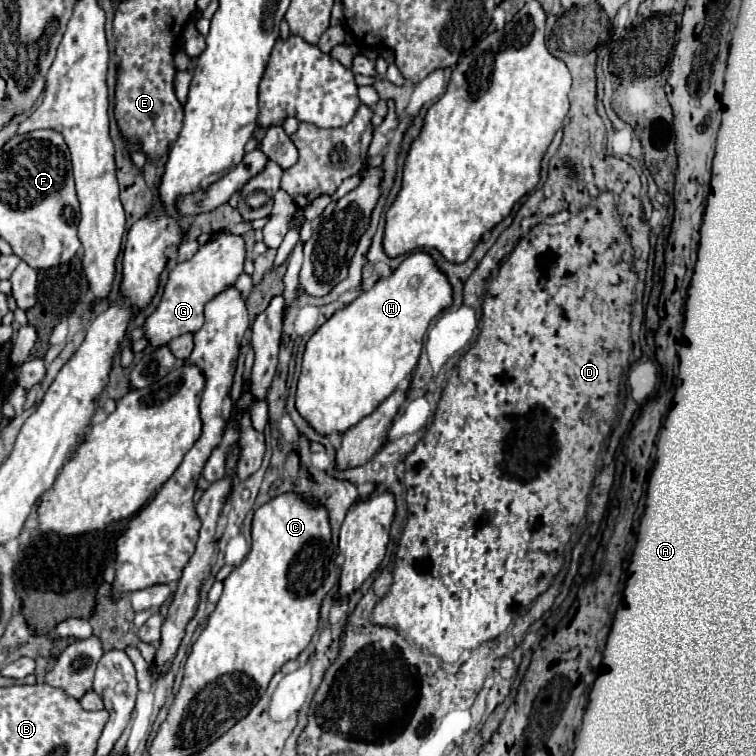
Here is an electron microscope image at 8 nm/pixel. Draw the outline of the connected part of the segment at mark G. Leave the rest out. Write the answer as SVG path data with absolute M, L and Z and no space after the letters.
M222 234L214 242L202 246L192 260L176 264L176 268L168 274L168 282L164 286L160 304L144 320L144 338L148 340L148 344L160 348L182 334L198 332L204 324L204 304L236 282L236 278L242 274L244 258L244 240L240 236Z

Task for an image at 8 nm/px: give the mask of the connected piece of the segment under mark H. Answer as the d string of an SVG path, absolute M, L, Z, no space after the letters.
M416 252L416 254L410 254L394 272L392 276L388 278L380 278L368 292L362 292L352 304L348 304L346 308L338 310L326 324L322 324L314 336L308 340L306 344L306 352L304 352L304 360L302 360L302 372L300 372L300 378L298 378L298 390L296 390L296 410L300 412L300 416L322 436L330 436L334 432L338 434L344 434L350 426L358 424L364 416L372 414L380 402L384 402L410 374L412 370L416 368L418 360L420 360L420 352L422 352L422 338L426 334L426 328L430 324L432 318L436 318L440 312L444 312L448 306L452 304L452 288L448 288L448 280L444 280L444 274L436 268L432 256L424 254L424 252Z

